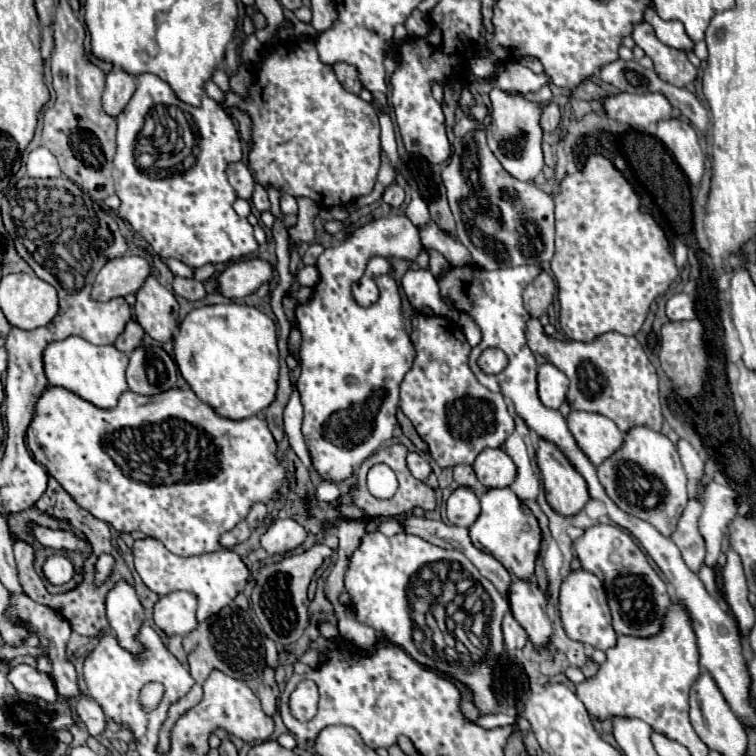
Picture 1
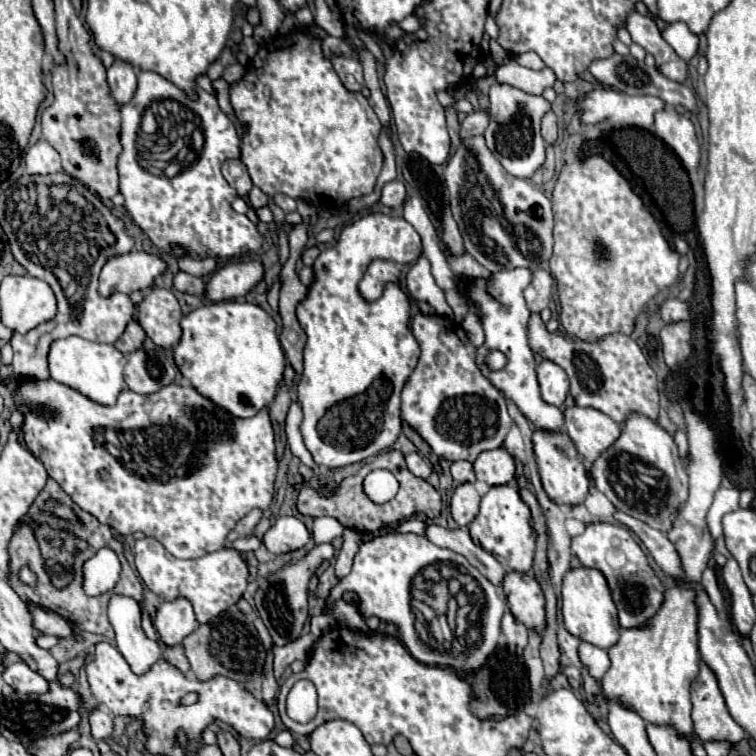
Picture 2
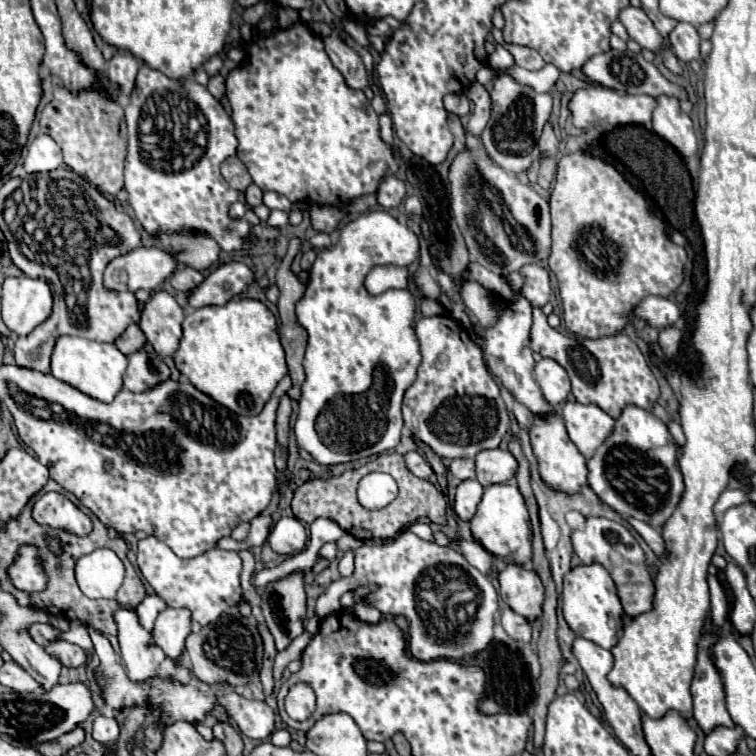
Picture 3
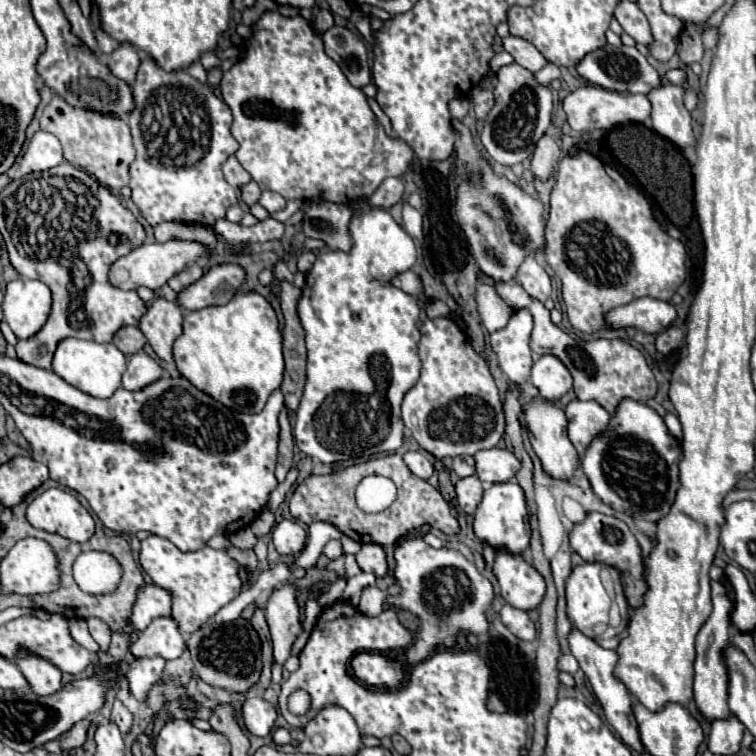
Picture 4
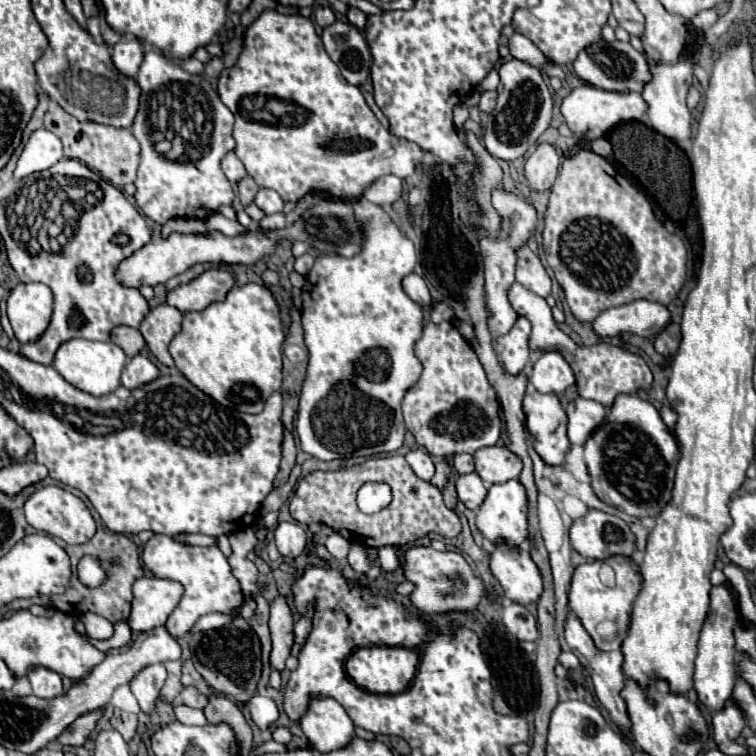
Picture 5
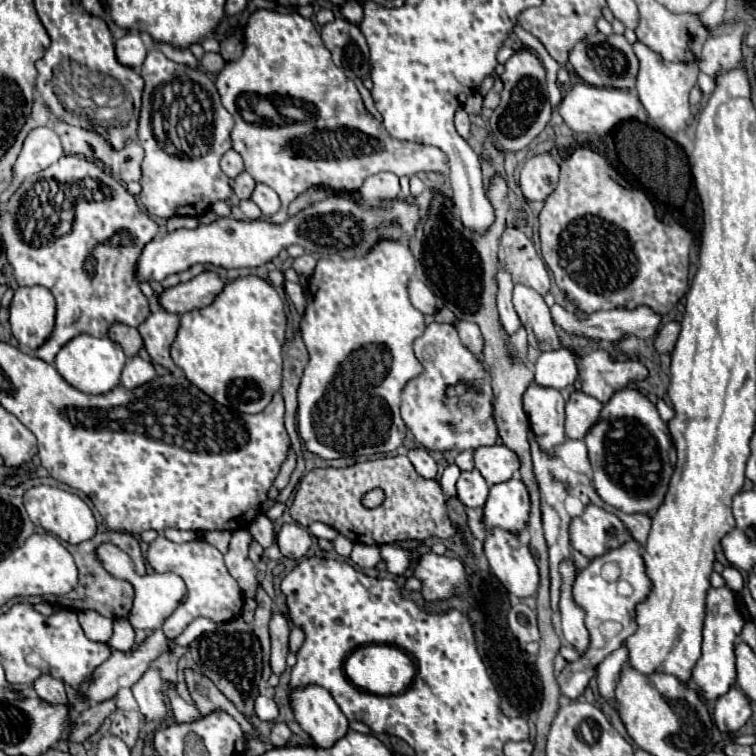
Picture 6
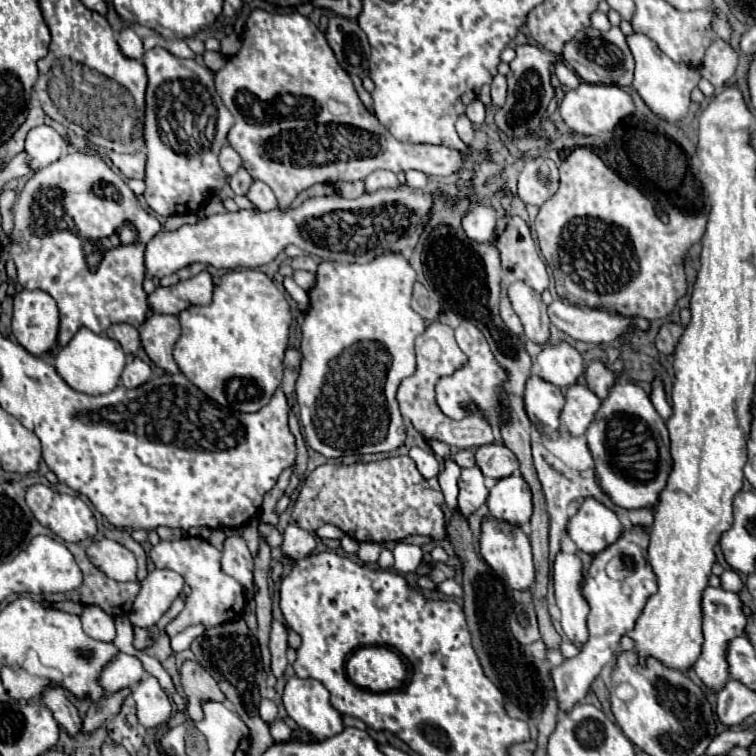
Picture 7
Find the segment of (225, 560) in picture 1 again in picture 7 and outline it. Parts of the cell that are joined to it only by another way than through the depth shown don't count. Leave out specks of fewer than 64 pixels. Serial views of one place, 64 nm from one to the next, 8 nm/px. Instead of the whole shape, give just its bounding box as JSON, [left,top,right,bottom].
[150,536,246,636]

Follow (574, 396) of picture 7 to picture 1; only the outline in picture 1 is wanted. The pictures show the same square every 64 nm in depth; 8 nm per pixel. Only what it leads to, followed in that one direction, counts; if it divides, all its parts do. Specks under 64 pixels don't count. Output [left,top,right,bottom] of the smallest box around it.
[568,410,624,466]

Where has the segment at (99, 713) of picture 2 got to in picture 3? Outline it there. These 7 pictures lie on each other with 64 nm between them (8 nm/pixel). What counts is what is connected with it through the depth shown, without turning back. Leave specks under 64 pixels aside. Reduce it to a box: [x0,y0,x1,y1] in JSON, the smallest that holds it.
[92,716,120,750]

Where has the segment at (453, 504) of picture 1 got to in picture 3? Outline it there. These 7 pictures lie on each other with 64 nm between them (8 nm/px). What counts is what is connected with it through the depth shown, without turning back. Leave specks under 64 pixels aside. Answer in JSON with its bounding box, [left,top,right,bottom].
[454,480,482,520]

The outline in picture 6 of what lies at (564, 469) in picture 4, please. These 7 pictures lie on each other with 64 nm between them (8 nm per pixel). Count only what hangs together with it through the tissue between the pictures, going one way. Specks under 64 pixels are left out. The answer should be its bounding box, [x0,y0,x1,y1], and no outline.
[524,384,564,456]

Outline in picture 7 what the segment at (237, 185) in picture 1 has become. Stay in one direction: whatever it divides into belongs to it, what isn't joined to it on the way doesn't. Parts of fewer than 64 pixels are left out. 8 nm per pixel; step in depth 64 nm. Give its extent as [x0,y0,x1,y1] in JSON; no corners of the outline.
[220,146,242,174]

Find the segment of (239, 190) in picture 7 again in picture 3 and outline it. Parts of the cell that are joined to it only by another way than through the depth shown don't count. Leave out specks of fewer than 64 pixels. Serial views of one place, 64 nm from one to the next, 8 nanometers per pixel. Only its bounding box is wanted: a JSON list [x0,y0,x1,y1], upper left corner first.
[244,184,262,208]

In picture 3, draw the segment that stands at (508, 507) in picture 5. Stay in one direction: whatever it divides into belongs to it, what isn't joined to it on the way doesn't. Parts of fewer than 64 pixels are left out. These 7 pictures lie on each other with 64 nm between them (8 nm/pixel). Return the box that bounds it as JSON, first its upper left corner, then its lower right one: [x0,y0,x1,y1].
[470,484,532,566]

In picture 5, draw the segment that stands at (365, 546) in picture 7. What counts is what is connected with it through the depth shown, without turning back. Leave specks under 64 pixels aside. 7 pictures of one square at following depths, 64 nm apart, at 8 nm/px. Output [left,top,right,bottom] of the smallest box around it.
[348,544,370,574]

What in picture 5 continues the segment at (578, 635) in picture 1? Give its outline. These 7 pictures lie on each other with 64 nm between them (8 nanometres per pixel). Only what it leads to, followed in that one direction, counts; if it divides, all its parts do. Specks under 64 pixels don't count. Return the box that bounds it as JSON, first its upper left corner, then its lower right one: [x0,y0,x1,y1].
[568,556,642,650]

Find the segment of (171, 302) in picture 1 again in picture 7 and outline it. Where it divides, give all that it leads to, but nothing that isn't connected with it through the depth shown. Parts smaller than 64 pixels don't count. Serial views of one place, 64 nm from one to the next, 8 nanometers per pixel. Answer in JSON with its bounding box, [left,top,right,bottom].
[140,314,180,374]

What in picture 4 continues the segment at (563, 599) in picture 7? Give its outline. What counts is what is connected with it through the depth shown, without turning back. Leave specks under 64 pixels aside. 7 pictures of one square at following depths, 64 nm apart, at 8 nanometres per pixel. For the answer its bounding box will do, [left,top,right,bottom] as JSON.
[568,630,644,754]

